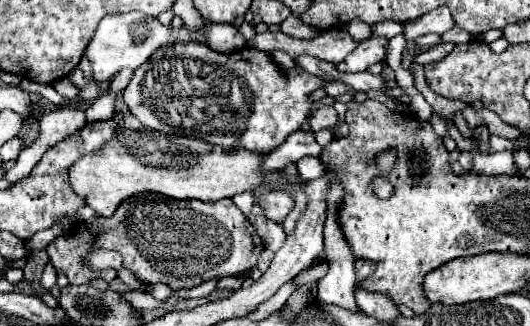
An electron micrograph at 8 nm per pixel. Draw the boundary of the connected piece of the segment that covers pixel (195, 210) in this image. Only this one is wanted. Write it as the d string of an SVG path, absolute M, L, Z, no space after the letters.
M153 192L125 198L111 218L95 216L89 222L81 222L79 230L55 238L45 250L49 264L57 274L65 274L73 286L85 284L91 278L109 280L109 270L93 272L81 266L81 258L89 248L117 250L123 256L123 268L131 270L147 284L163 282L171 290L191 290L211 278L241 276L257 264L263 250L257 232L245 222L245 216L231 200L175 200Z

